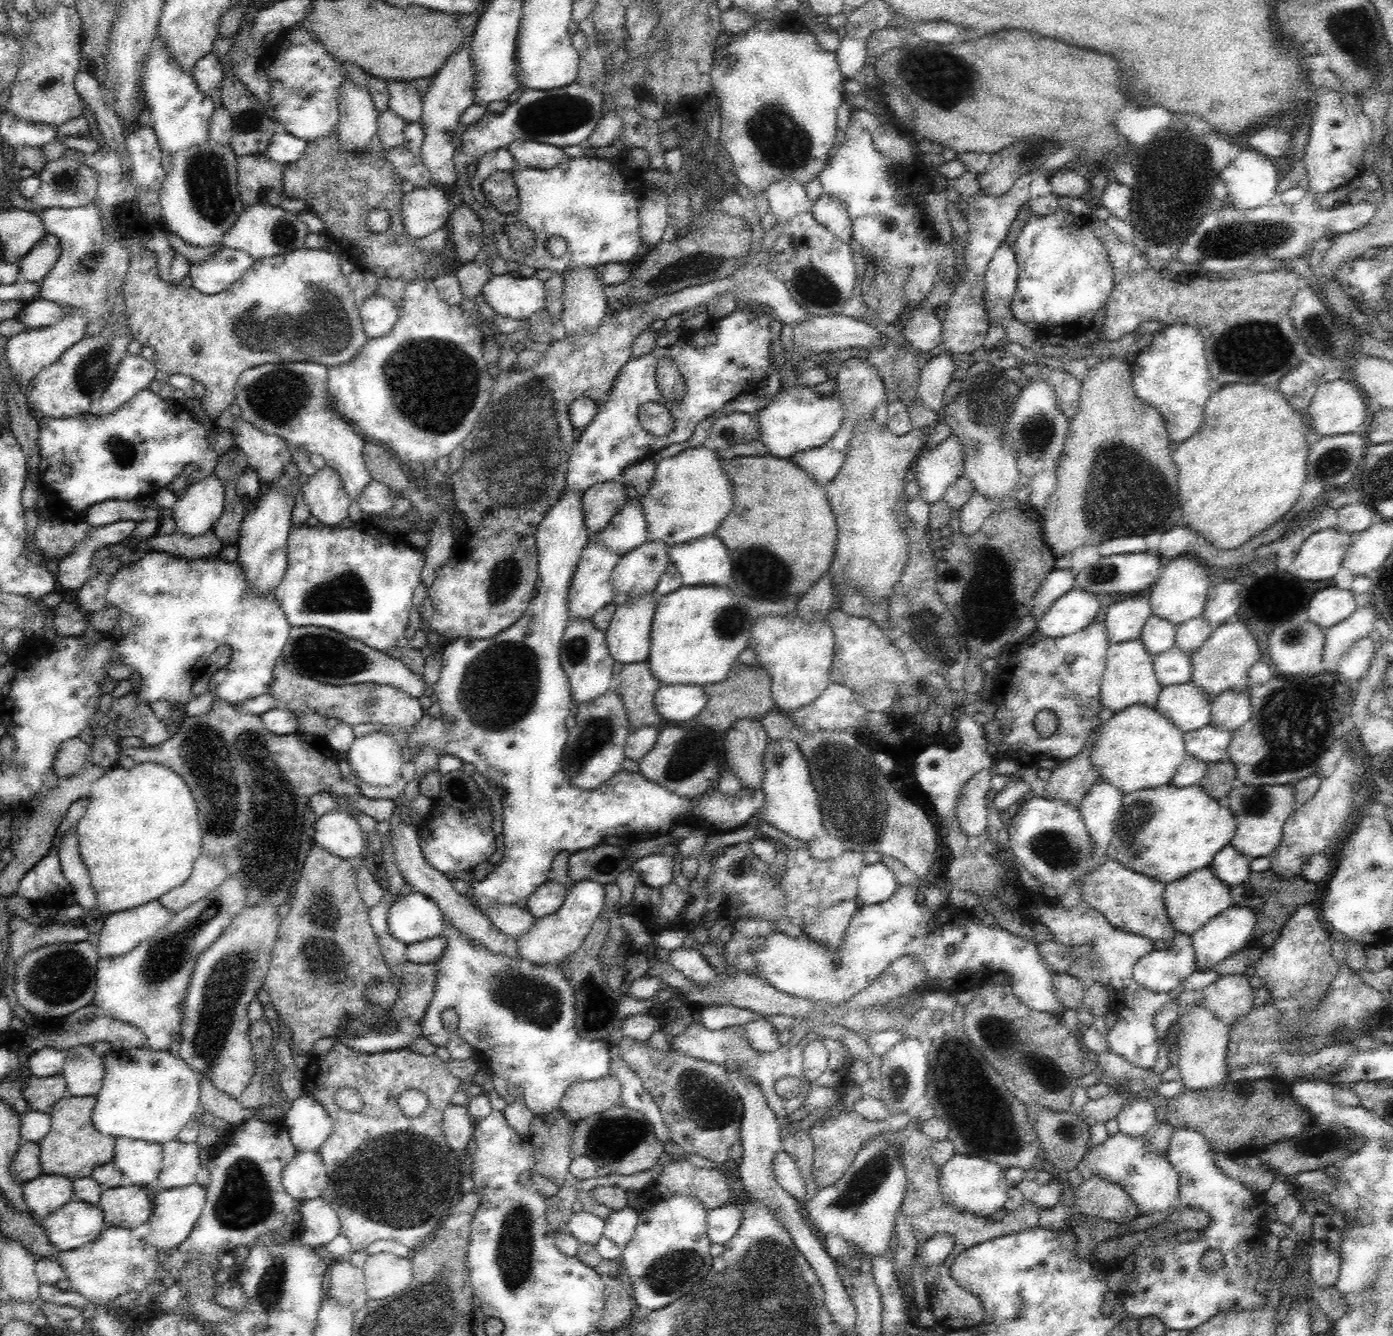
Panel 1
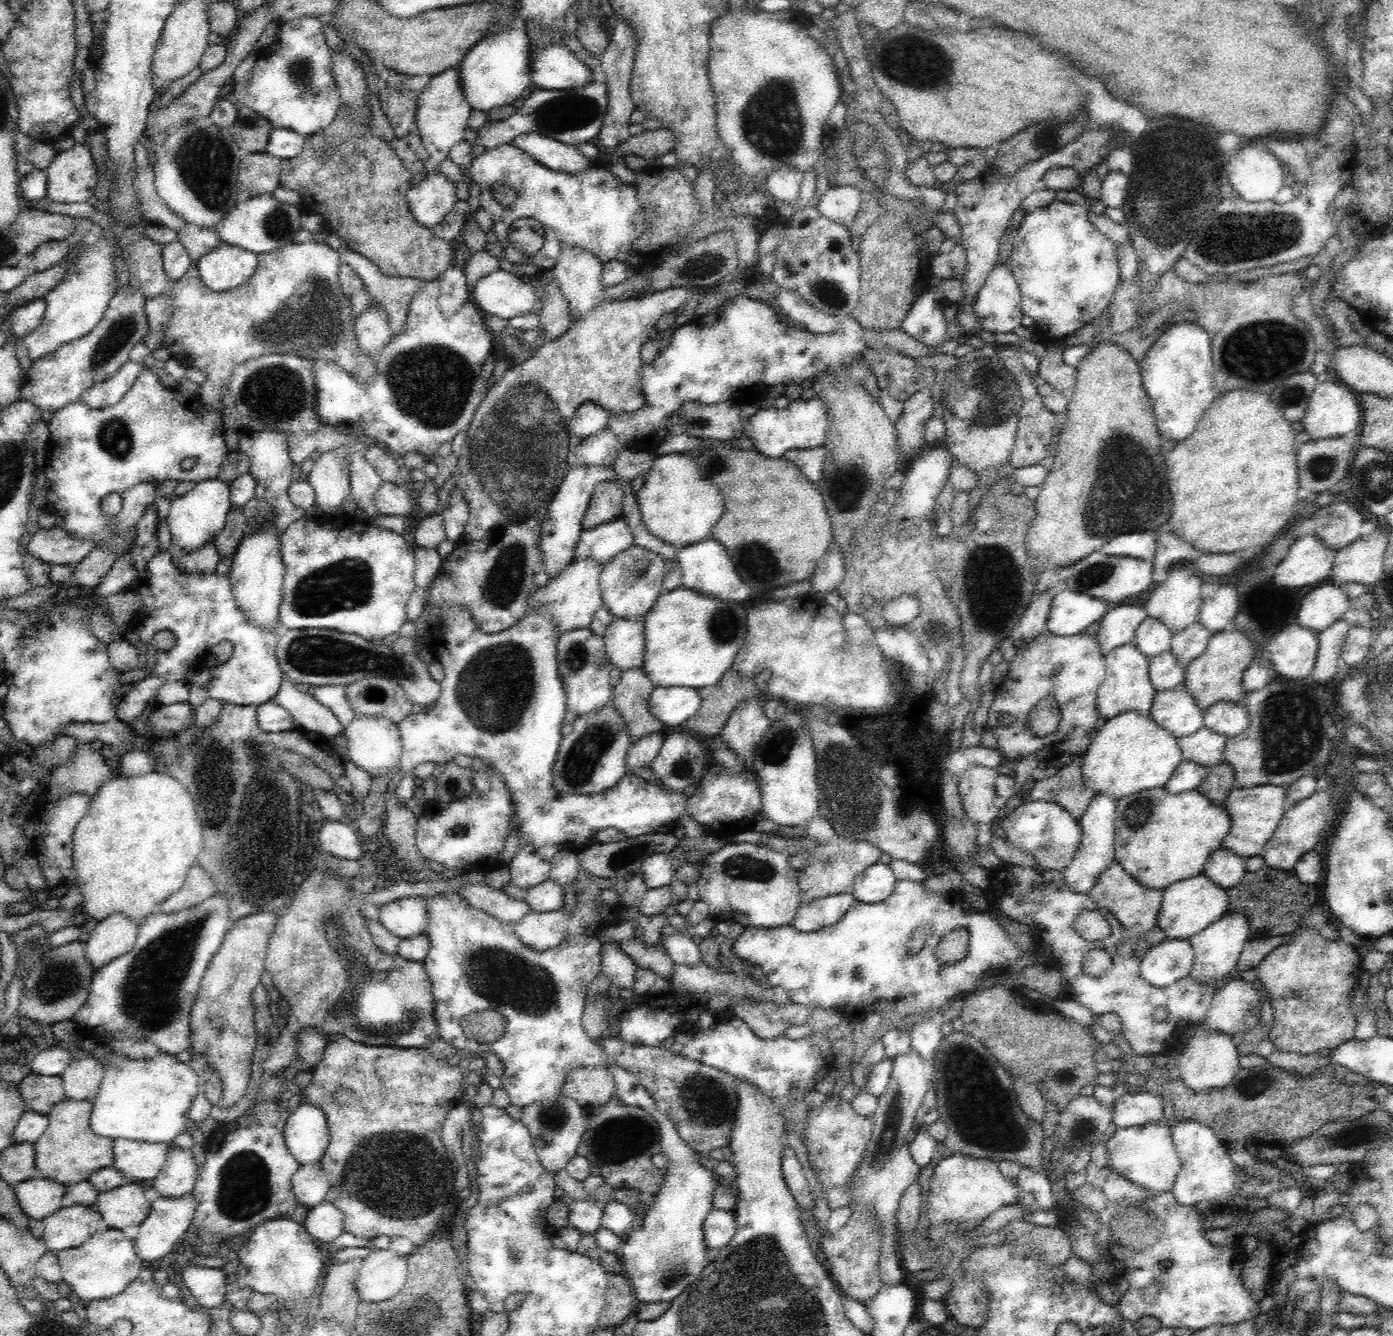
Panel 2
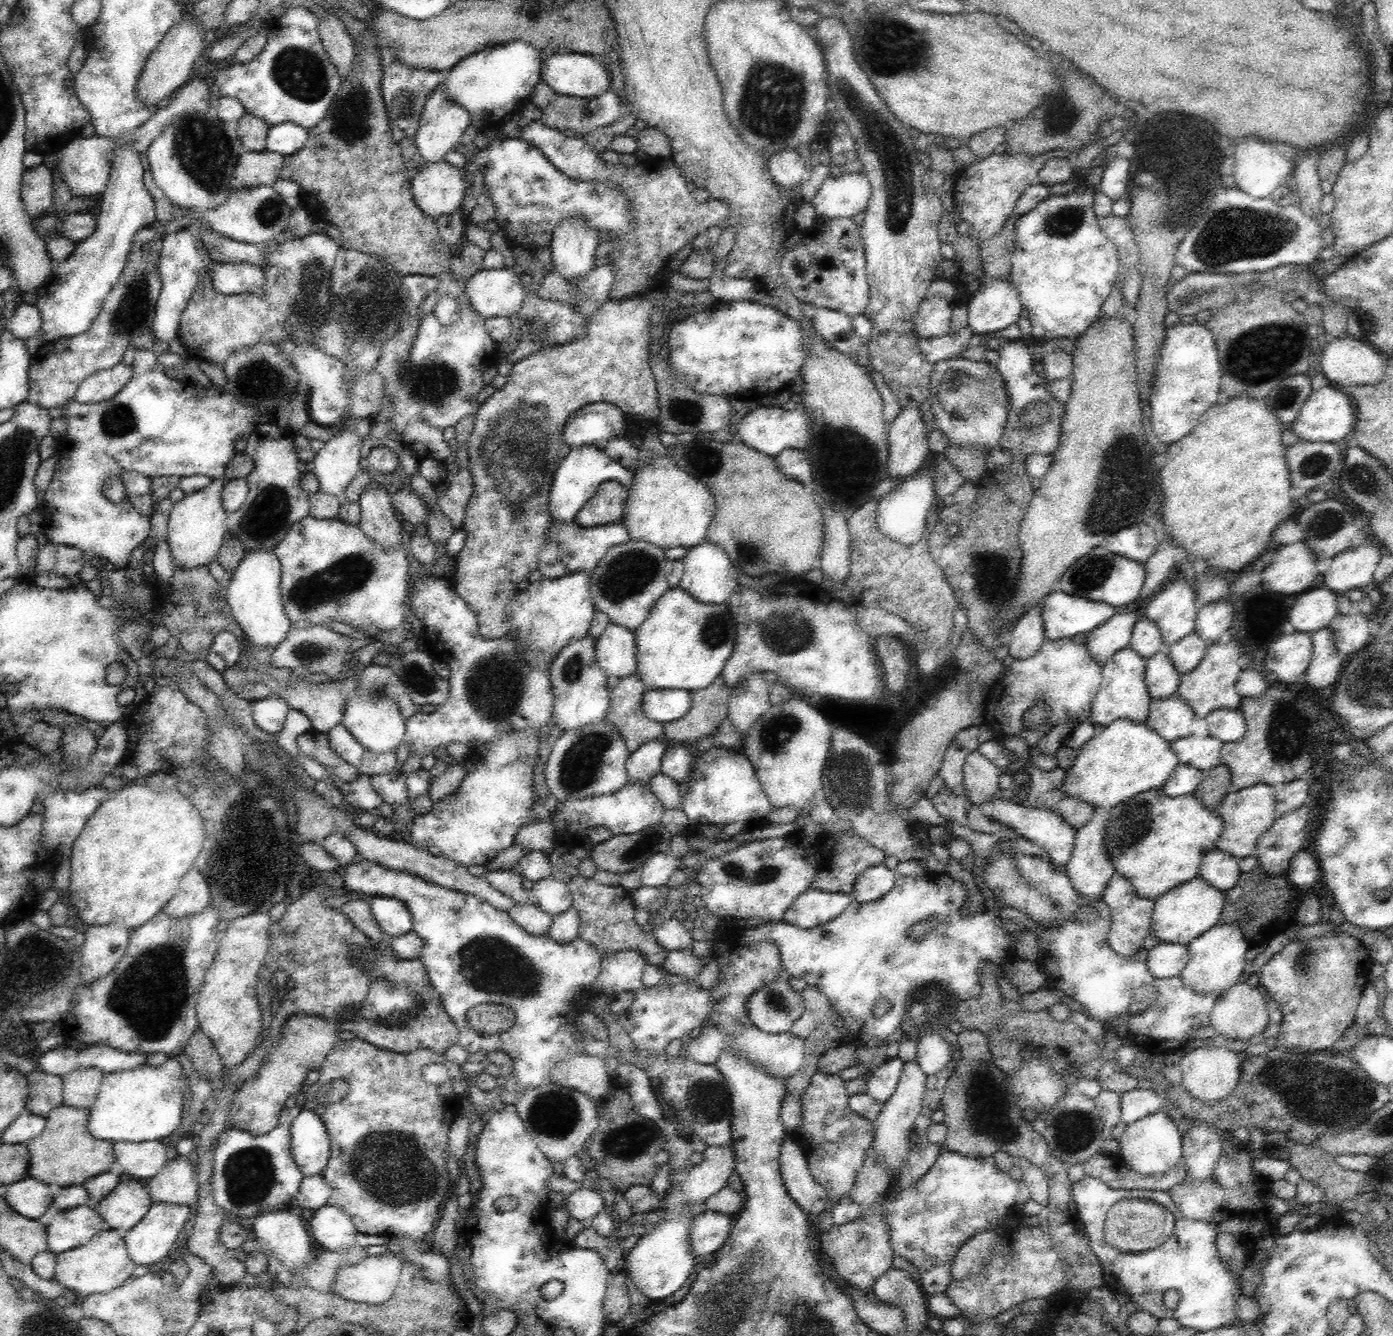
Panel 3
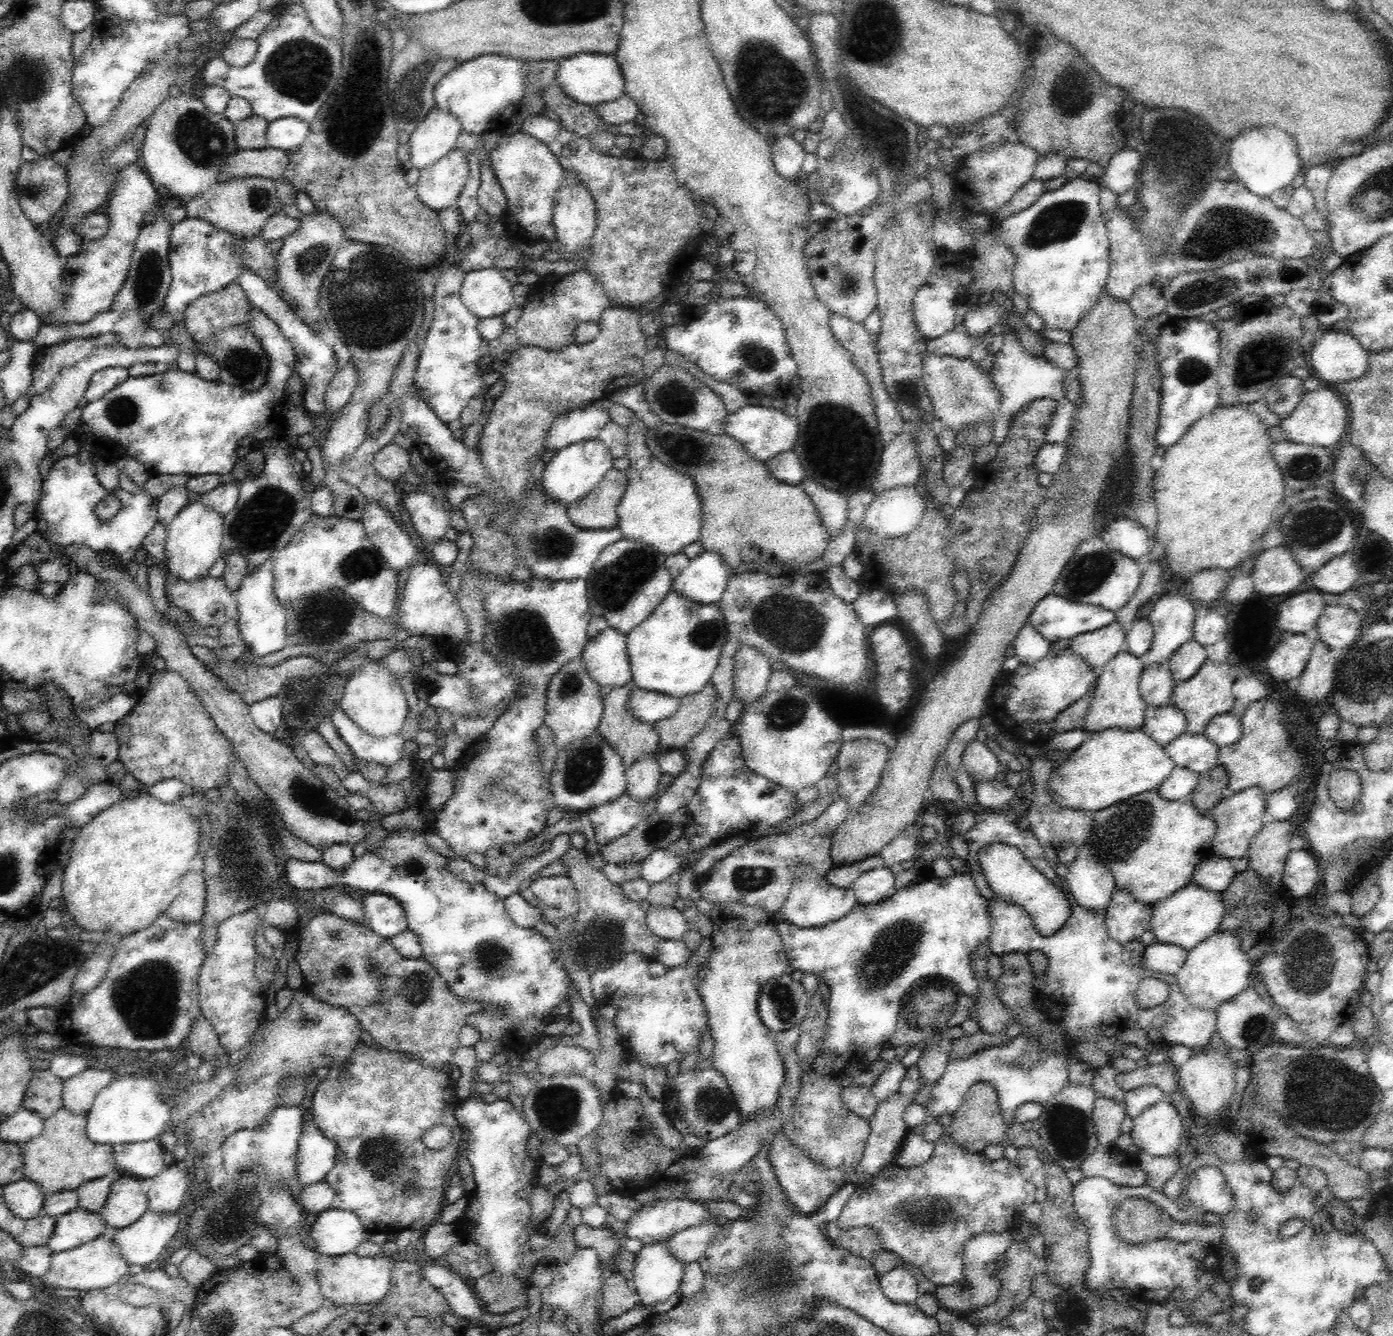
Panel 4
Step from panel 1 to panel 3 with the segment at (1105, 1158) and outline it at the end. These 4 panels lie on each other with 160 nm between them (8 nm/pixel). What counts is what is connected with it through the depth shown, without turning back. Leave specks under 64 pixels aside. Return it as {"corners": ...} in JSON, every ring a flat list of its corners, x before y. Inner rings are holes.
{"corners":[[1165,1107,1127,1126,1119,1140,1120,1151,1118,1154,1125,1160,1128,1169,1131,1168,1138,1174,1148,1176,1164,1174,1176,1167,1183,1155,1181,1151,1183,1134,1179,1132,1174,1121,1168,1117]]}

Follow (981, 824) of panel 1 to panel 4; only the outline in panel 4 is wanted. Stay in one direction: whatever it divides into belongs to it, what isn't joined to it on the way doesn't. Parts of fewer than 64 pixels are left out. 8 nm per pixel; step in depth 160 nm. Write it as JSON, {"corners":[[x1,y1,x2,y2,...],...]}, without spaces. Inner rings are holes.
{"corners":[[972,738,964,749,961,766,968,771,974,784,980,780,992,780,998,774,999,761,985,741]]}

